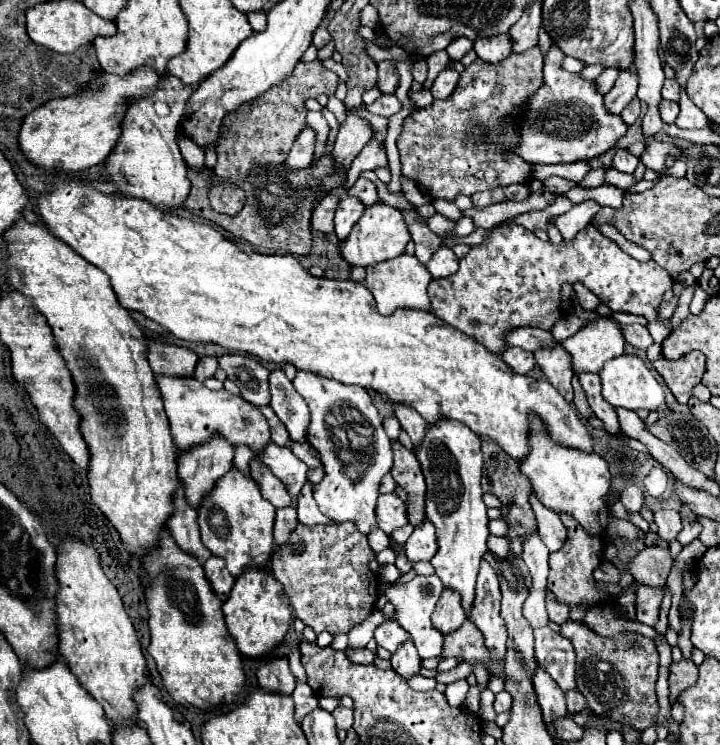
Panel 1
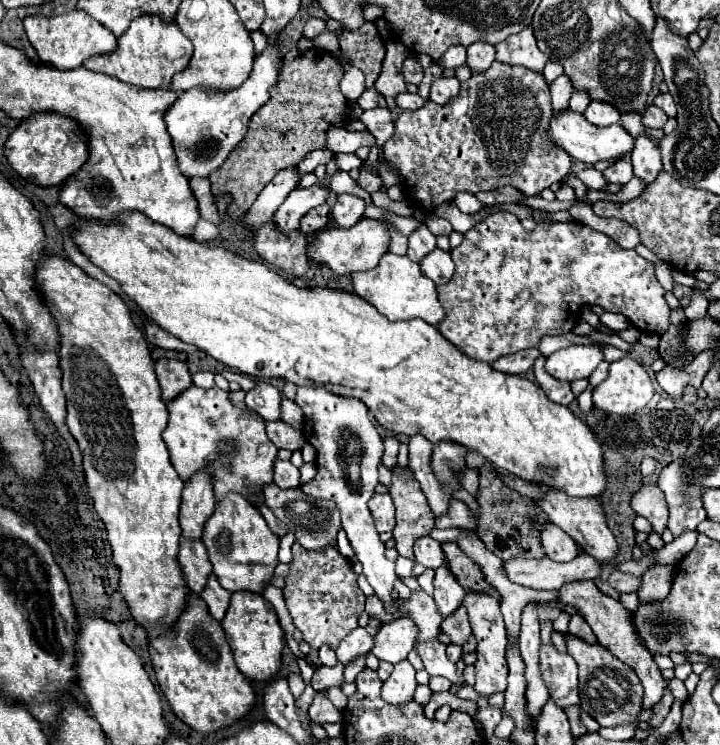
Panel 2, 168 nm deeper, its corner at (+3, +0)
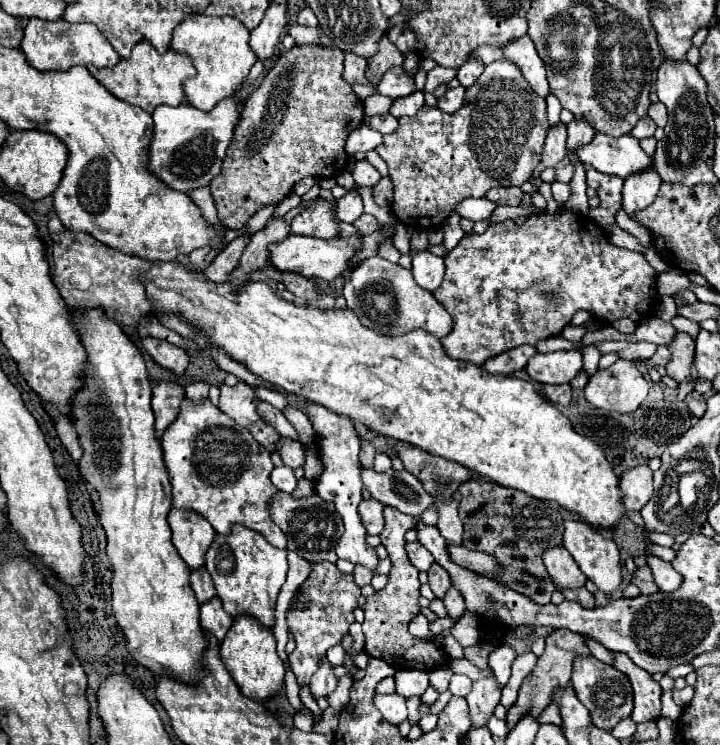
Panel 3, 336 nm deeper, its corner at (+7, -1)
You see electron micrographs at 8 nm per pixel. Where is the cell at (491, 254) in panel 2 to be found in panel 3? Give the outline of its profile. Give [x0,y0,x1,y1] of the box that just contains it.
[433,208,657,366]

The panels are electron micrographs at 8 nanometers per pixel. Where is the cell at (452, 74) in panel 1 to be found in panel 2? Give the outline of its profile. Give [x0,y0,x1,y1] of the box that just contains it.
[429,77,459,105]

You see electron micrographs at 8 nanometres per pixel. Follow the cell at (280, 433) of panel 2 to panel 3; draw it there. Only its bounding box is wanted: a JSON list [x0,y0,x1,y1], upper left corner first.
[277,438,305,468]

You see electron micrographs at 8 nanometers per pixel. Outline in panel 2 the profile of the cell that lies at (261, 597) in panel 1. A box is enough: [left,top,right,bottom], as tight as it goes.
[221,591,283,681]

